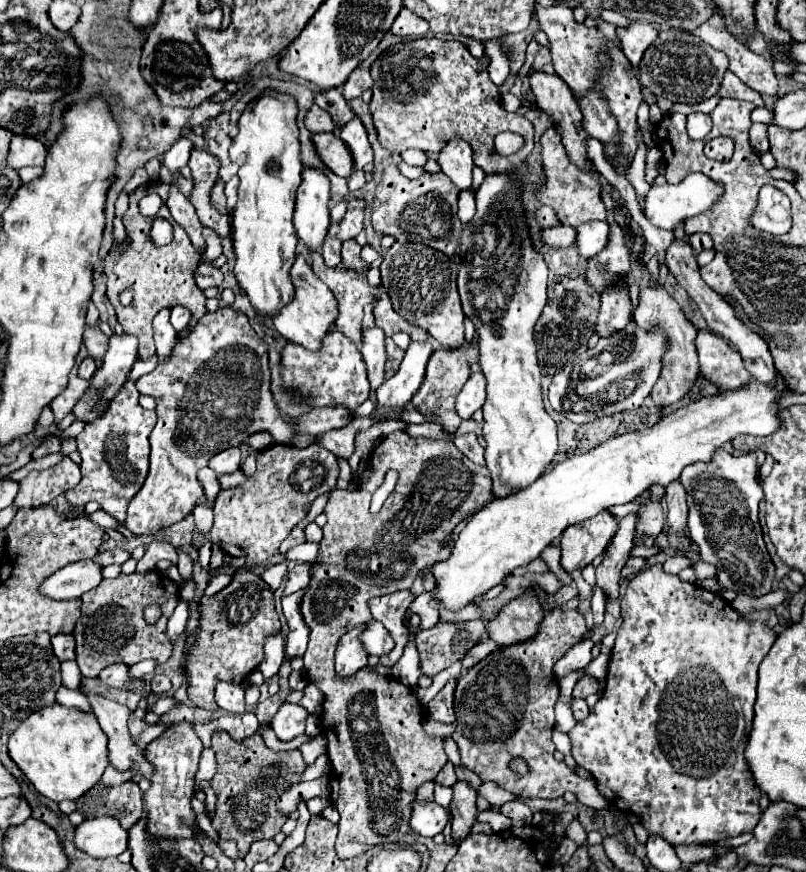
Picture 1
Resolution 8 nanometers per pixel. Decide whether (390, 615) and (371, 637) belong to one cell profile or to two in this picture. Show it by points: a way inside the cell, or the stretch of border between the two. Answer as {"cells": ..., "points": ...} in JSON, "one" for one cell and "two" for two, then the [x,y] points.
{"cells":"two","points":[[372,619],[381,622],[395,642],[391,653],[380,657]]}

